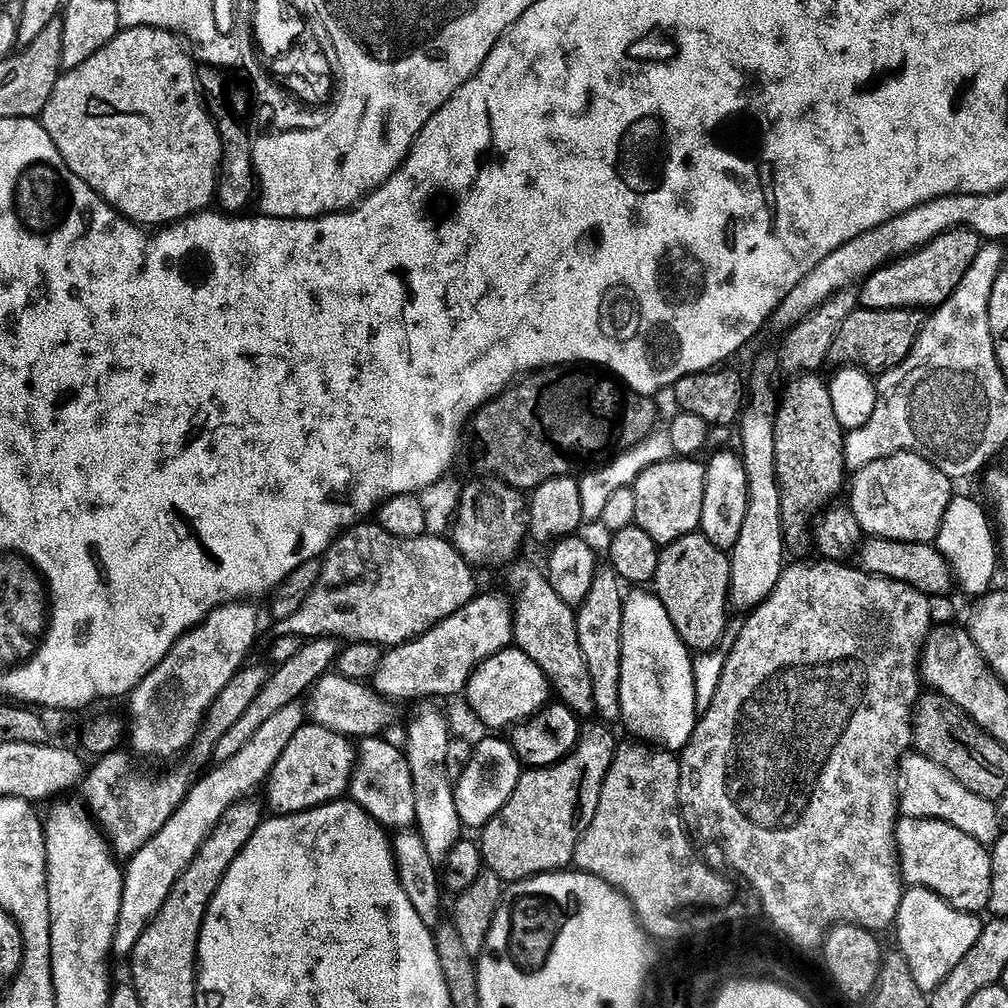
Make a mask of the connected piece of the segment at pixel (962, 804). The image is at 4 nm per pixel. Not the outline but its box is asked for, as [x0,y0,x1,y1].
[898,754,1002,845]

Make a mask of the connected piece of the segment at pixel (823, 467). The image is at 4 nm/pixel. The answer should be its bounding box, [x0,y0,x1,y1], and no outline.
[776,372,846,552]

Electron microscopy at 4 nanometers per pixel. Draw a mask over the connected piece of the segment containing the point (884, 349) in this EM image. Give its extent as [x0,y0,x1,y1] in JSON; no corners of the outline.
[831,307,925,374]

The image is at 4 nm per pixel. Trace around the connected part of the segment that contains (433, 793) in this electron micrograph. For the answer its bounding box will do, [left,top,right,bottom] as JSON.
[406,702,462,861]

